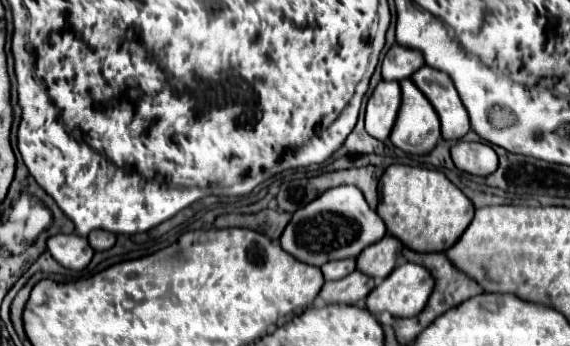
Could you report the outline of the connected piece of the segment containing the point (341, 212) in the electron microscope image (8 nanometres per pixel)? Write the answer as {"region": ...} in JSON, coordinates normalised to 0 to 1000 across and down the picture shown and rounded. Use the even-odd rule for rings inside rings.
{"region":[[[598,535],[570,552],[542,592],[518,610],[507,650],[493,679],[493,714],[507,725],[518,749],[532,760],[563,772],[584,749],[605,749],[612,737],[630,737],[640,714],[661,702],[679,673],[672,633],[654,610],[633,552],[619,535]]]}

